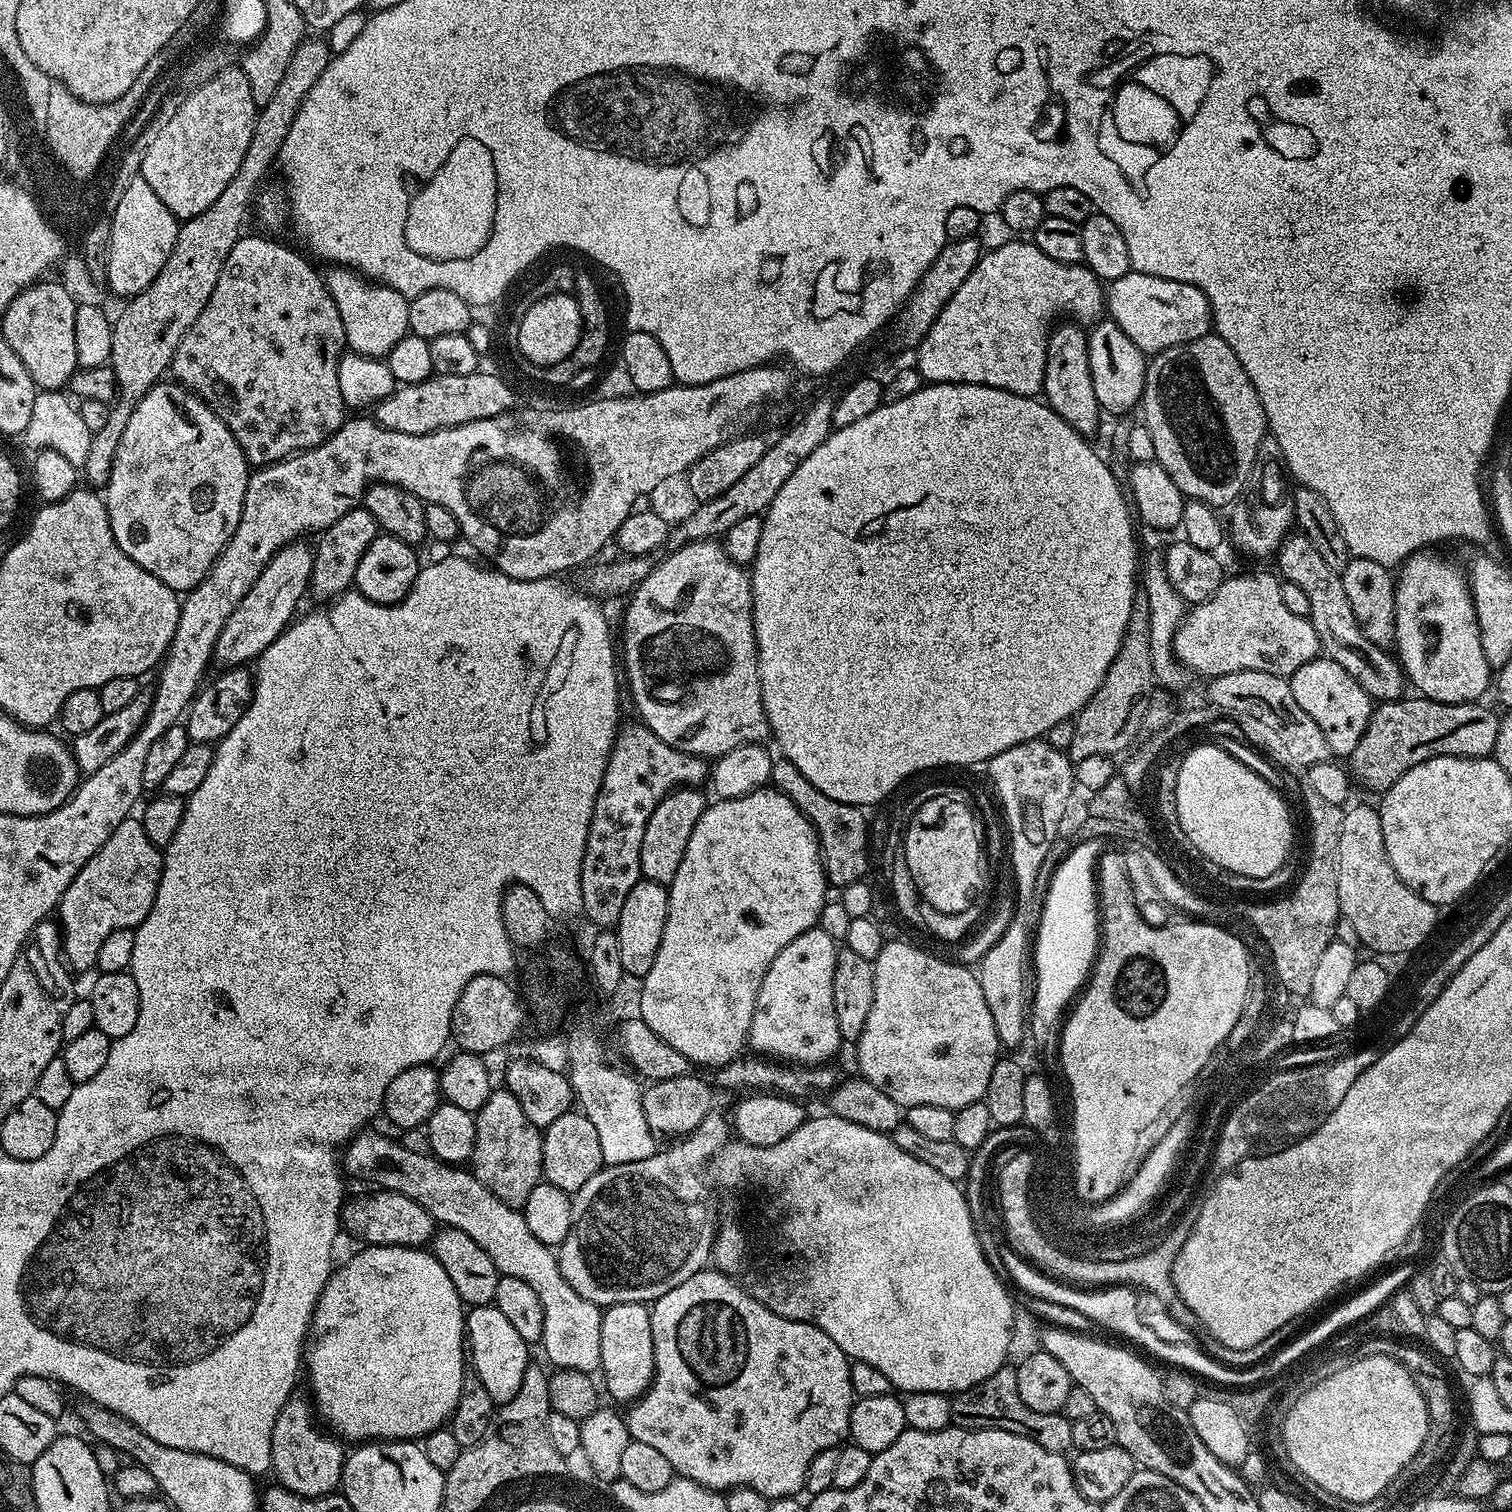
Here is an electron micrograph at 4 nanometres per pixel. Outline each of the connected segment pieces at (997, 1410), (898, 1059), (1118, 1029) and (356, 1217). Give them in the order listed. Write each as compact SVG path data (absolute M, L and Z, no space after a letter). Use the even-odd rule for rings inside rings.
M1015 1367L1000 1368L990 1378L978 1382L978 1386L968 1388L965 1392L955 1393L952 1400L951 1423L957 1428L993 1428L994 1430L1010 1430L1010 1434L1018 1434L1022 1438L1030 1438L1051 1452L1067 1453L1072 1448L1072 1421L1064 1417L1063 1412L1038 1414L1038 1410L1030 1410L1026 1402L1018 1394L1018 1378Z
M885 943L884 949L873 963L874 970L874 1006L870 1006L870 1014L866 1018L866 1026L859 1040L855 1041L856 1064L860 1067L859 1075L868 1080L883 1093L888 1094L901 1109L910 1106L946 1106L953 1110L970 1106L971 1103L983 1101L986 1086L990 1086L990 1070L998 1067L996 1055L1002 1052L998 1034L994 1030L994 1018L990 1018L990 1006L986 1006L986 998L982 998L982 986L977 973L971 967L953 962L951 959L939 960L912 944Z
M1130 902L1130 916L1139 916L1139 918L1130 920L1130 924L1122 924L1122 916L1114 908L1104 908L1104 910L1106 910L1104 912L1106 927L1103 955L1099 960L1101 968L1097 971L1097 980L1089 986L1087 997L1079 1005L1072 1024L1068 1024L1068 1036L1064 1036L1064 1061L1060 1063L1068 1064L1062 1076L1064 1080L1068 1080L1068 1088L1072 1091L1072 1136L1076 1139L1074 1192L1081 1201L1089 1205L1110 1199L1125 1185L1129 1178L1126 1174L1126 1166L1134 1158L1137 1133L1141 1132L1145 1125L1149 1125L1154 1118L1158 1118L1158 1114L1165 1109L1166 1102L1169 1102L1179 1089L1186 1088L1194 1074L1202 1070L1207 1059L1215 1054L1216 1048L1234 1029L1237 1013L1240 1010L1242 981L1247 977L1247 971L1243 966L1243 948L1238 943L1237 937L1231 935L1225 928L1207 926L1202 922L1168 924L1165 928L1155 928L1154 925L1147 924L1147 919L1142 915L1138 902Z
M372 1190L369 1196L349 1199L342 1209L342 1228L346 1233L364 1240L365 1245L406 1246L424 1248L438 1231L436 1219L431 1216L414 1198L391 1190Z

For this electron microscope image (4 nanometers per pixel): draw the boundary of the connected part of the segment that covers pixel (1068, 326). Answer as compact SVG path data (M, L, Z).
M1060 322L1052 329L1046 350L1043 399L1074 430L1092 438L1100 424L1102 409L1094 398L1094 382L1090 378L1090 354L1085 329L1075 322Z

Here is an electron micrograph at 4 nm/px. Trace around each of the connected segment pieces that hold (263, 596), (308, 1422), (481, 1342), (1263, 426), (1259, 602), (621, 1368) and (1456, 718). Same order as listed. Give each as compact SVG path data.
M297 542L279 548L274 554L274 558L270 558L270 562L266 562L262 574L258 574L258 582L254 582L254 586L250 586L250 590L246 590L242 602L238 602L238 606L234 606L234 614L230 614L230 618L226 618L226 626L222 626L222 634L218 634L214 653L216 664L228 664L224 666L247 665L253 658L260 656L262 650L266 650L266 646L270 646L270 642L274 642L274 638L278 638L285 628L293 623L300 599L309 595L312 557L313 549L309 546L307 548L304 542Z
M293 1394L284 1403L278 1414L278 1422L274 1422L270 1450L272 1451L270 1472L271 1475L276 1475L275 1483L279 1487L304 1496L307 1500L331 1496L341 1487L344 1479L345 1445L335 1435L329 1434L321 1427L314 1415L314 1405L307 1395Z
M481 1304L467 1313L466 1348L470 1353L471 1371L475 1372L482 1386L486 1386L486 1394L490 1394L497 1405L504 1404L518 1394L518 1386L522 1386L522 1374L526 1374L530 1363L530 1346L502 1315L502 1310L492 1304Z
M1215 334L1167 348L1148 360L1142 423L1150 430L1156 463L1166 470L1166 474L1170 474L1170 478L1174 478L1174 486L1178 486L1187 499L1201 500L1217 510L1223 509L1223 504L1239 498L1248 475L1251 472L1253 475L1257 467L1256 455L1268 432L1268 420L1264 416L1258 390L1254 390L1254 382L1246 378L1246 370L1242 370L1238 354L1234 354L1227 342Z
M1252 572L1249 576L1229 575L1210 599L1191 605L1185 611L1184 621L1174 634L1172 651L1189 673L1197 672L1203 678L1211 678L1238 670L1262 670L1266 674L1291 678L1298 666L1321 655L1318 634L1312 629L1310 620L1290 614L1289 608L1282 603L1281 581L1273 576L1268 572Z
M622 1302L603 1309L600 1317L600 1366L599 1375L604 1375L603 1391L609 1392L624 1406L639 1400L652 1384L656 1373L654 1362L654 1334L650 1326L652 1317L649 1305L638 1302Z
M1408 699L1380 702L1373 707L1370 722L1350 757L1350 772L1357 785L1365 784L1370 791L1383 794L1406 770L1435 756L1488 758L1493 755L1501 717L1483 708L1483 703L1447 704Z

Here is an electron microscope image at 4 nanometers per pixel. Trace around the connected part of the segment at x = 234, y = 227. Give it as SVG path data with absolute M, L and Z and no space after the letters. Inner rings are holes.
M327 39L301 40L294 50L294 58L290 58L290 66L286 66L286 74L282 74L282 82L278 82L278 90L274 90L270 102L262 105L256 113L254 134L250 134L246 158L242 158L238 174L230 178L230 186L226 186L226 190L222 190L217 200L211 206L206 206L206 210L202 210L202 214L180 224L174 250L170 250L166 266L158 270L158 278L154 278L154 282L150 282L146 290L131 297L125 303L128 305L121 310L120 317L115 317L110 367L116 375L117 393L110 404L109 418L101 429L91 433L87 441L90 454L86 454L82 476L89 480L89 485L107 485L110 470L114 466L114 454L118 450L122 430L126 430L126 422L130 422L130 414L136 409L140 399L163 377L160 375L163 372L165 375L171 369L178 342L186 338L186 330L194 326L194 318L202 314L202 306L210 302L210 294L214 294L214 286L218 286L218 274L222 274L222 266L226 266L226 258L234 242L240 240L240 227L243 226L248 212L250 216L250 209L258 192L256 183L267 172L268 163L277 159L282 142L310 92L310 86L314 86L314 82L322 78L322 70L326 70L333 55Z

